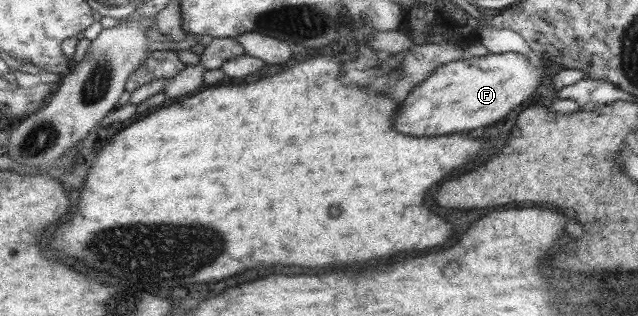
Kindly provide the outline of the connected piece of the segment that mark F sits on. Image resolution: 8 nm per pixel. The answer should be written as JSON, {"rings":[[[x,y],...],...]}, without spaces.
{"rings":[[[514,52],[487,54],[483,57],[465,56],[438,66],[414,86],[393,113],[393,130],[409,136],[443,136],[459,130],[503,120],[515,106],[531,96],[544,75],[551,74],[552,64],[531,65],[527,58]]]}

